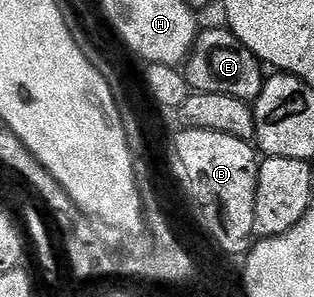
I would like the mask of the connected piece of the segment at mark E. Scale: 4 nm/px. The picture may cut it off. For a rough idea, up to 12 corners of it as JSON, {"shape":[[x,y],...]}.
{"shape":[[228,27],[202,28],[190,90],[257,100],[262,61]]}

